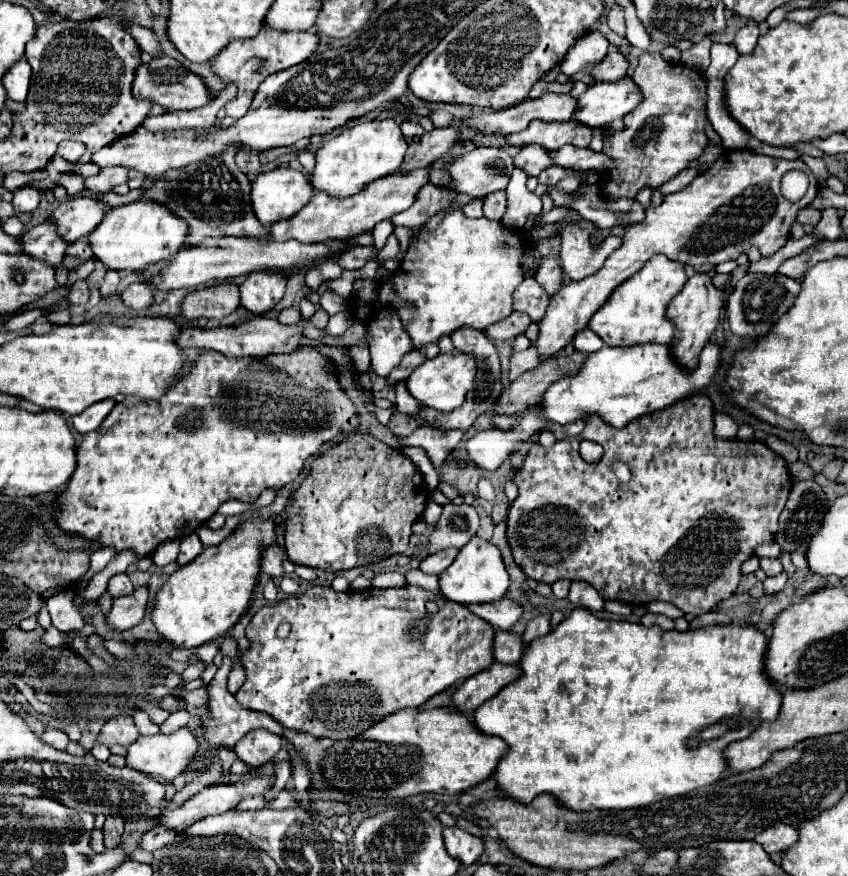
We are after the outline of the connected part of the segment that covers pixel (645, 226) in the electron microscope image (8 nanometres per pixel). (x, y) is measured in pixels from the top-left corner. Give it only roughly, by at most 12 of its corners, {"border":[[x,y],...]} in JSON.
{"border":[[726,151],[622,225],[602,269],[552,297],[548,359],[654,255],[694,267],[786,245],[804,199],[768,155]]}

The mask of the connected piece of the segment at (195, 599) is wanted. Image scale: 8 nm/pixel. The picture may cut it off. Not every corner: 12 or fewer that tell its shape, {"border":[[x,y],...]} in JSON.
{"border":[[276,517],[244,521],[164,581],[152,621],[194,649],[250,607]]}

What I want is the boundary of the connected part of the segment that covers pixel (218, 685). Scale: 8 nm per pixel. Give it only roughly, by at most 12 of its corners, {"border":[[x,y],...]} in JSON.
{"border":[[228,657],[208,687],[202,723],[212,745],[236,745],[258,727],[284,735],[270,715],[246,711],[226,689]]}

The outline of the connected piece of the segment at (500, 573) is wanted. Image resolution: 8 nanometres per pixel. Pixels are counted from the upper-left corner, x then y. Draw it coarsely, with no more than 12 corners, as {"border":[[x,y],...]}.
{"border":[[476,535],[440,575],[462,605],[502,599],[510,575],[500,549]]}

